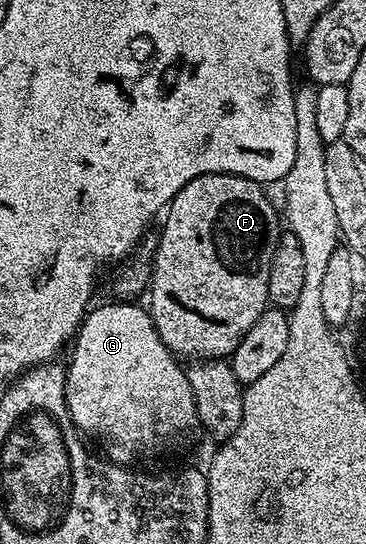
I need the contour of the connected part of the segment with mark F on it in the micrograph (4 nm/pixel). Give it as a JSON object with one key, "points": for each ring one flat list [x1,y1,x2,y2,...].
{"points":[[205,174,204,176,193,178,193,182,189,182,183,187,171,199,170,204,167,205,165,215,162,217,162,220,164,220,163,229,159,232,159,245,155,248,155,256,153,255,153,263,151,265,151,279,149,281,151,304,149,303,149,311,151,313,151,321,155,323,155,329,161,338,161,342,176,357,195,356,191,358,198,358,199,360,231,357,237,350,241,338,245,338,245,334,249,334,249,326,253,326,253,322,257,322,257,318,268,307,269,262,273,262,273,250,277,246,281,235,281,216,280,213,279,216,275,213,275,208,271,205,270,198,263,192,266,191,260,185,240,176]]}

